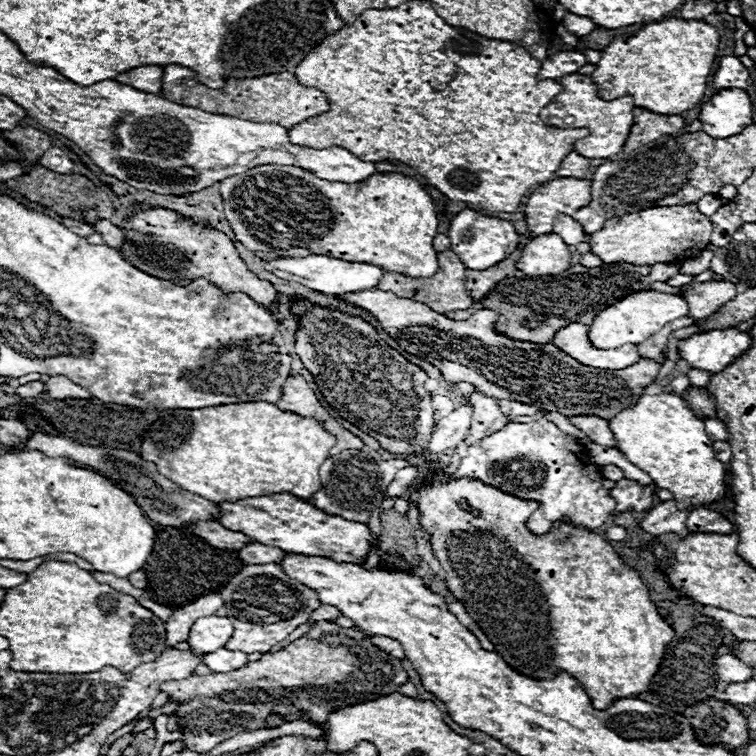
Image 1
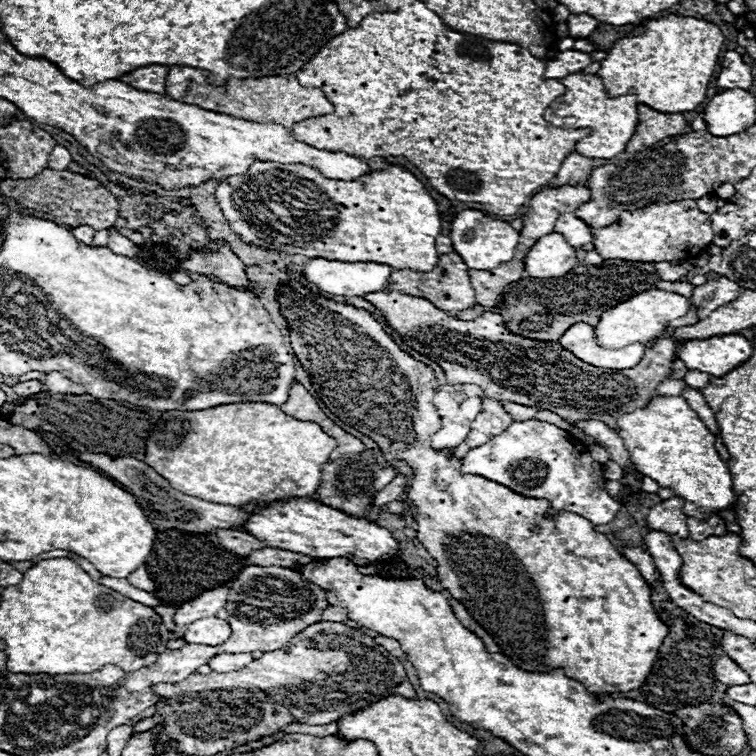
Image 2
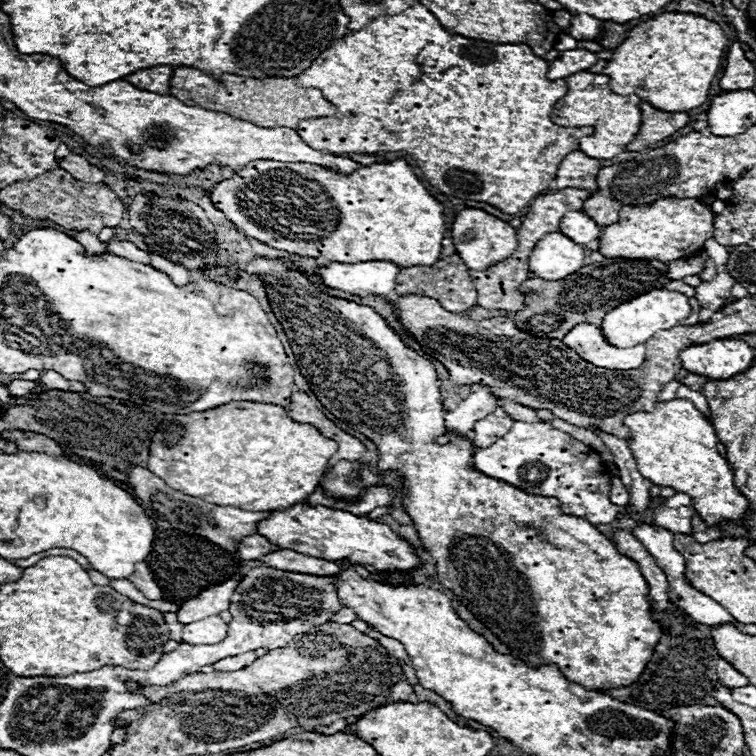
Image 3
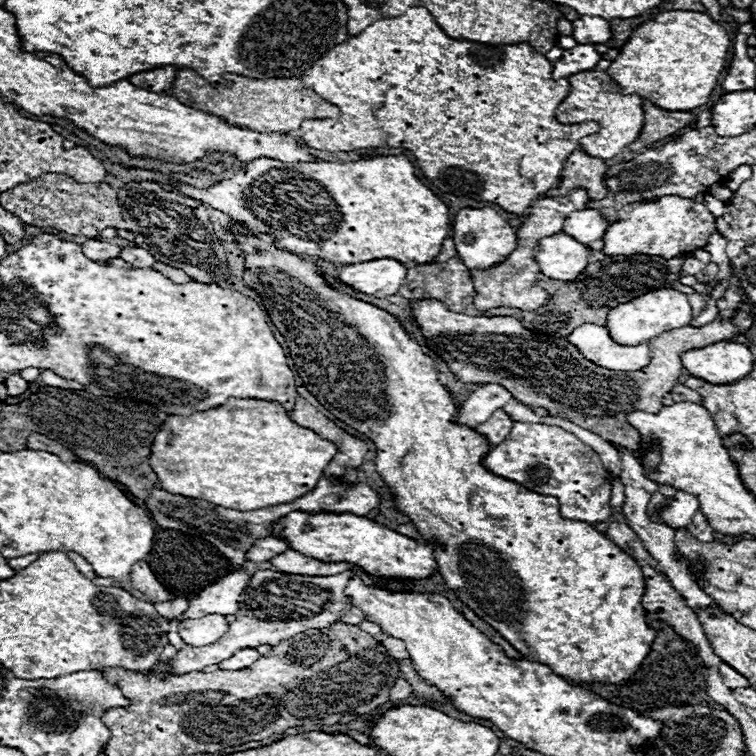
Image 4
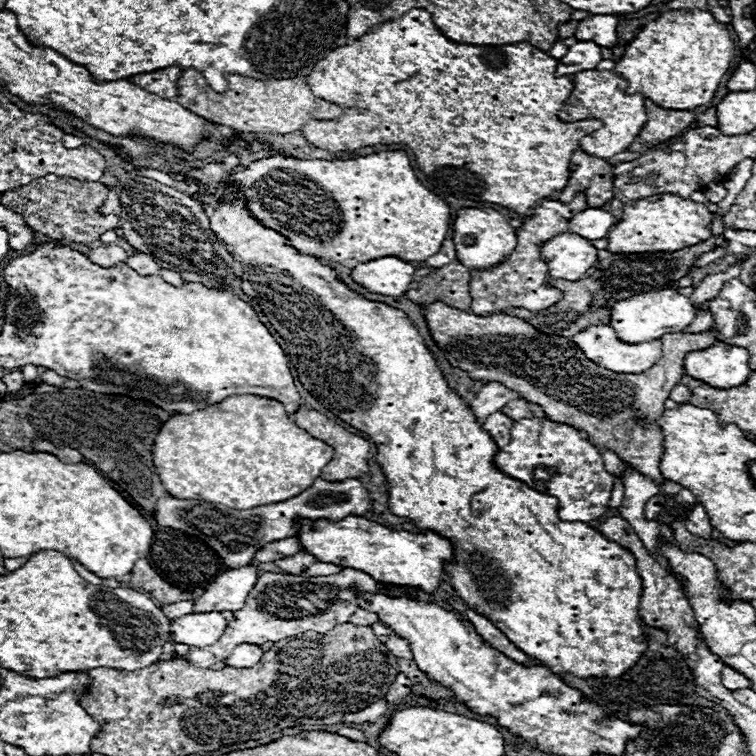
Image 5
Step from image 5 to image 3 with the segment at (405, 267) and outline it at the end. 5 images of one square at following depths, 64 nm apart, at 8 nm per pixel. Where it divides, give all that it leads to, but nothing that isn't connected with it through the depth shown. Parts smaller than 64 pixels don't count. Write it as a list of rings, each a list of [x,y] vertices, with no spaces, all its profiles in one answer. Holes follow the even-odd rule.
[[[330,262],[328,266],[320,266],[316,270],[318,280],[326,288],[342,290],[356,296],[388,296],[396,286],[396,274],[400,268],[392,262],[356,262],[356,264],[340,264]]]

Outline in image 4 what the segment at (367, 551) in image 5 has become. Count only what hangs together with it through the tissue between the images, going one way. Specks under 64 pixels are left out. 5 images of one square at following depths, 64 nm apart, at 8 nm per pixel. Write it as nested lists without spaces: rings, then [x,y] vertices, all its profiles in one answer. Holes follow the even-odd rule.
[[[292,512],[288,518],[282,518],[274,524],[274,538],[288,542],[290,548],[320,558],[322,562],[350,562],[358,564],[372,576],[384,578],[428,578],[436,570],[436,560],[432,556],[434,546],[426,542],[416,542],[408,536],[402,536],[378,522],[368,520],[366,516],[356,514],[334,514],[334,512]]]

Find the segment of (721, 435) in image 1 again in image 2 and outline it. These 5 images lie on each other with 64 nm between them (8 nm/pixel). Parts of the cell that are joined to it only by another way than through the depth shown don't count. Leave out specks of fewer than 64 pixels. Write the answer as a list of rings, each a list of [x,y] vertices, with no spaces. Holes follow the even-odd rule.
[[[686,388],[682,390],[682,396],[688,400],[688,404],[692,406],[692,410],[696,410],[700,414],[700,418],[704,418],[708,430],[712,430],[712,434],[720,436],[720,428],[716,424],[716,418],[714,418],[714,412],[708,408],[704,396],[698,392],[698,390],[692,390],[692,388]]]

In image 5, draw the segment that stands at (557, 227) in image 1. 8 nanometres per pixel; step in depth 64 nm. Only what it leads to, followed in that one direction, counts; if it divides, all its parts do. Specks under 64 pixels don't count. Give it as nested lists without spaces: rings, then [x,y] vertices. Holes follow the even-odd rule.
[[[586,208],[580,214],[574,214],[568,222],[568,232],[578,234],[586,240],[600,240],[606,238],[608,230],[616,224],[614,216],[610,212],[604,212],[600,208]]]

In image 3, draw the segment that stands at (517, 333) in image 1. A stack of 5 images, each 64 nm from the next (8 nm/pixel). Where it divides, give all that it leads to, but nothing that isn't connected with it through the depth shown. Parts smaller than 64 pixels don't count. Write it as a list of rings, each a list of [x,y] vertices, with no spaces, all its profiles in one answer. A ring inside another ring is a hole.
[[[606,258],[600,264],[588,264],[576,270],[562,280],[542,280],[530,278],[524,282],[524,294],[528,294],[528,302],[524,302],[524,310],[516,314],[506,312],[504,316],[512,318],[516,328],[524,330],[532,336],[556,338],[562,340],[568,330],[572,330],[580,322],[602,324],[602,318],[608,310],[626,300],[640,296],[642,292],[650,292],[652,288],[662,288],[666,282],[668,266],[658,260],[628,260],[628,258]]]

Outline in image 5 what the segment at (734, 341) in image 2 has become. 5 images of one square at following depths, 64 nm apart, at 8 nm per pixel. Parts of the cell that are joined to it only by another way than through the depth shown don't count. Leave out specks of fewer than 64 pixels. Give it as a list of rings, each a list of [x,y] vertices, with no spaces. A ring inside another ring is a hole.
[[[718,342],[688,354],[684,358],[684,370],[688,376],[712,388],[734,388],[744,384],[752,374],[750,352],[740,346]]]

